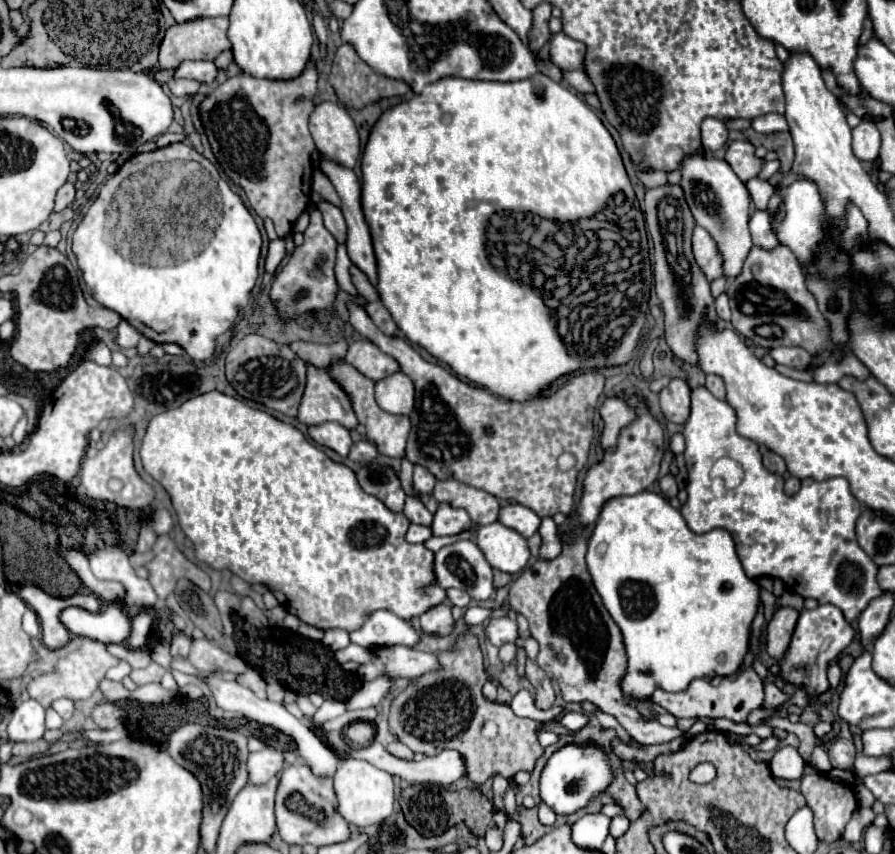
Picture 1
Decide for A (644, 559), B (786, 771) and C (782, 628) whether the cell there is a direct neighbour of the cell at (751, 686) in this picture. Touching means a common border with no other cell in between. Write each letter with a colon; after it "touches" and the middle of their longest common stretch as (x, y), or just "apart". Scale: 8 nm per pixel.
A: touches (691, 682)
B: apart
C: apart

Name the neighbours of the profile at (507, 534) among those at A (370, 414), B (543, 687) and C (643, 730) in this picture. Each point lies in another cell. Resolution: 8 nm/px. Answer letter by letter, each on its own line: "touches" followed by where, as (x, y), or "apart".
A: apart
B: apart
C: touches (523, 568)

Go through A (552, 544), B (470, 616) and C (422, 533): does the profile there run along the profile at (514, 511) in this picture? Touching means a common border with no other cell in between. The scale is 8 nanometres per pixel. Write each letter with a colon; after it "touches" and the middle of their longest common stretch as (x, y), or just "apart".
A: touches (539, 526)
B: apart
C: apart

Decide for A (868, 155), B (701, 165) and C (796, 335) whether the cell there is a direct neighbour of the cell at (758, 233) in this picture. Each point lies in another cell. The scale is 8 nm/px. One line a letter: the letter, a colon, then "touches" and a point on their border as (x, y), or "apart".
A: apart
B: touches (748, 228)
C: touches (765, 248)

